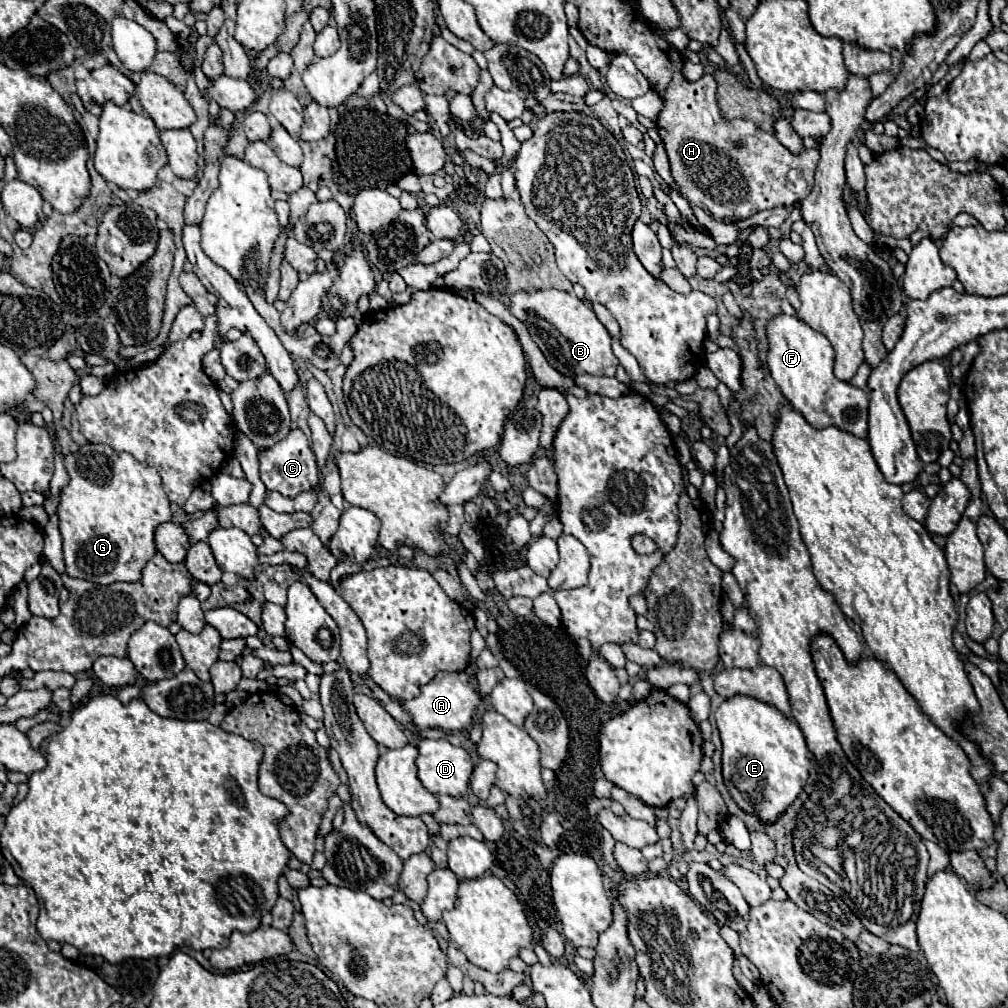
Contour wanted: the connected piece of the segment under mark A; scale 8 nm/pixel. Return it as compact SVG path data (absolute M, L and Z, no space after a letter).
M441 671L427 685L421 687L419 697L405 701L403 709L407 709L413 715L413 723L419 729L439 727L443 731L465 731L473 725L473 719L475 719L481 703L483 703L483 697L481 697L477 685L473 685L469 681L469 675L465 671L461 671L461 673Z

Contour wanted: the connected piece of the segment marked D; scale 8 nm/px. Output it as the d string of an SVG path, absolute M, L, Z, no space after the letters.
M423 739L419 745L419 779L433 795L463 797L473 773L471 755L445 739Z

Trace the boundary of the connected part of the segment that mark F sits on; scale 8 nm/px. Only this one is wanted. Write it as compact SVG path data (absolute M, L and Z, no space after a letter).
M779 315L767 325L769 337L769 371L793 405L797 413L805 417L815 429L825 429L829 425L843 427L843 431L867 439L867 415L869 415L869 393L853 387L847 381L839 381L833 375L835 351L825 335L813 331L807 323L797 317Z

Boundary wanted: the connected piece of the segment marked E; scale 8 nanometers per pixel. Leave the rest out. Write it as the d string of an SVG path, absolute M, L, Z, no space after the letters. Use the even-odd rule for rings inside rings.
M735 695L723 701L715 711L715 723L723 743L723 779L731 799L739 805L739 809L755 815L759 821L775 823L777 817L781 817L787 811L787 807L799 797L809 779L811 753L805 745L805 737L799 725L791 719L785 719L785 715L775 707L745 695Z

